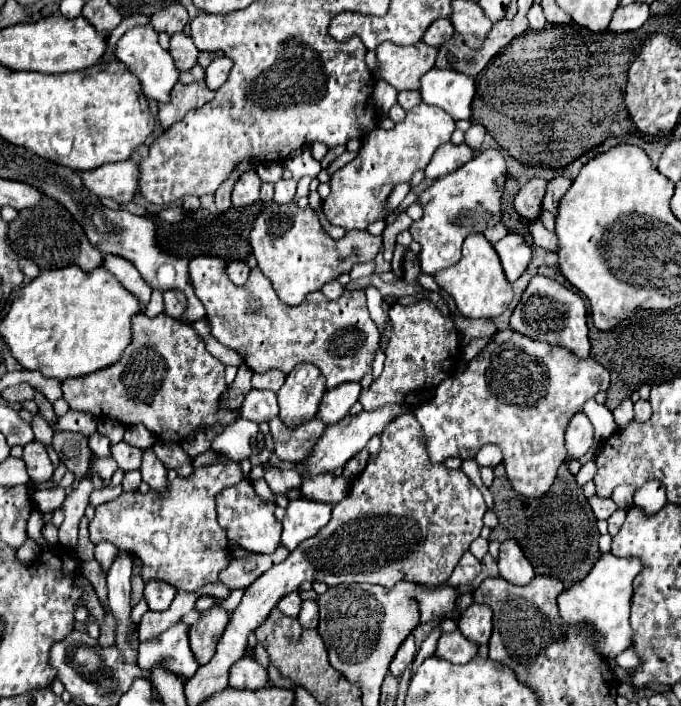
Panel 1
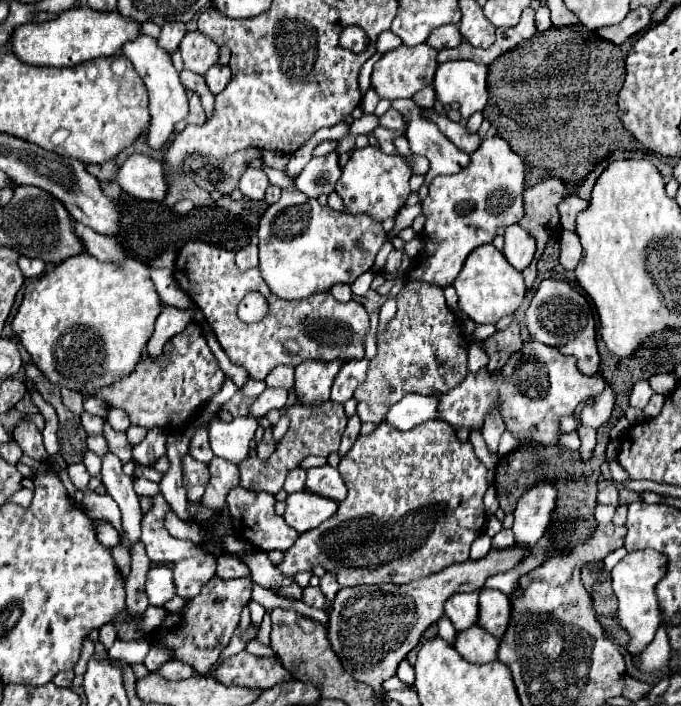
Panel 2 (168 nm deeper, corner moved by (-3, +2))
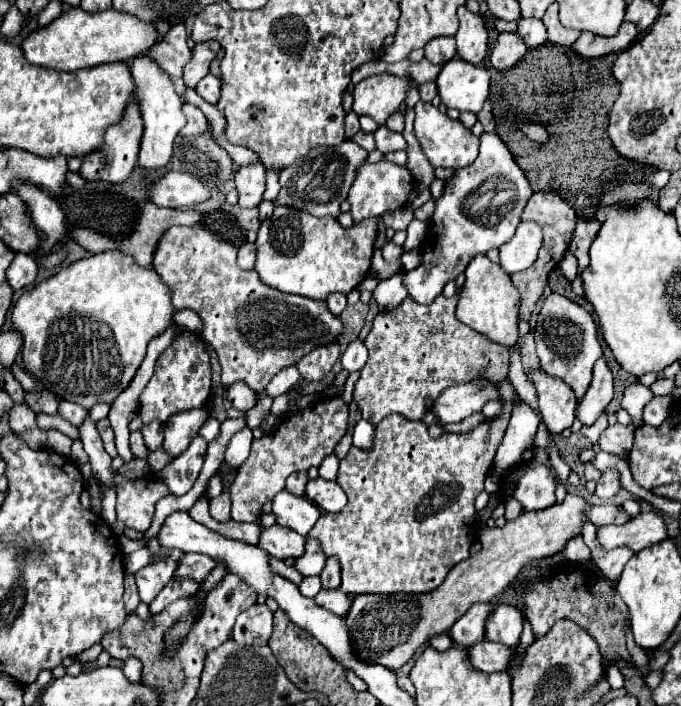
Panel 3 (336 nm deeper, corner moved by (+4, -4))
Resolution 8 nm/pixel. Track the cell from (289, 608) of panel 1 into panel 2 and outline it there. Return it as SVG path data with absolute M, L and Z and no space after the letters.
M306 587L304 589L304 595L302 595L302 601L312 605L312 607L318 607L318 609L324 609L324 611L332 611L332 601L328 601L320 587Z

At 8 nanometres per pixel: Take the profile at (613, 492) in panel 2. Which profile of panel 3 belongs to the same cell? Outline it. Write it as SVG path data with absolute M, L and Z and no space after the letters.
M605 471L597 483L597 489L595 489L595 495L603 501L609 501L619 489L619 477L615 471Z

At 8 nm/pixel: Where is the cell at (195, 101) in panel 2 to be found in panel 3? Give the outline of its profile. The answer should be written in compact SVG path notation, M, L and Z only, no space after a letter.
M183 105L183 113L187 117L187 125L181 129L181 137L193 137L193 135L201 135L207 127L207 119L203 115L203 111L195 105Z

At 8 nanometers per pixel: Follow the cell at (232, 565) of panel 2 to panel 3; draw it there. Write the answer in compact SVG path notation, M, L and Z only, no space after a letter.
M187 553L181 559L181 565L177 567L175 575L189 575L191 579L197 579L199 583L205 583L209 573L215 569L215 561L209 559L209 555L197 555L197 553Z

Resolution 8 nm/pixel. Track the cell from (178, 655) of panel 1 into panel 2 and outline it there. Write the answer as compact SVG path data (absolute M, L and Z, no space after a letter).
M150 647L146 659L144 659L144 665L148 671L156 671L164 661L170 659L170 653L166 653L164 649L158 649L158 647Z

